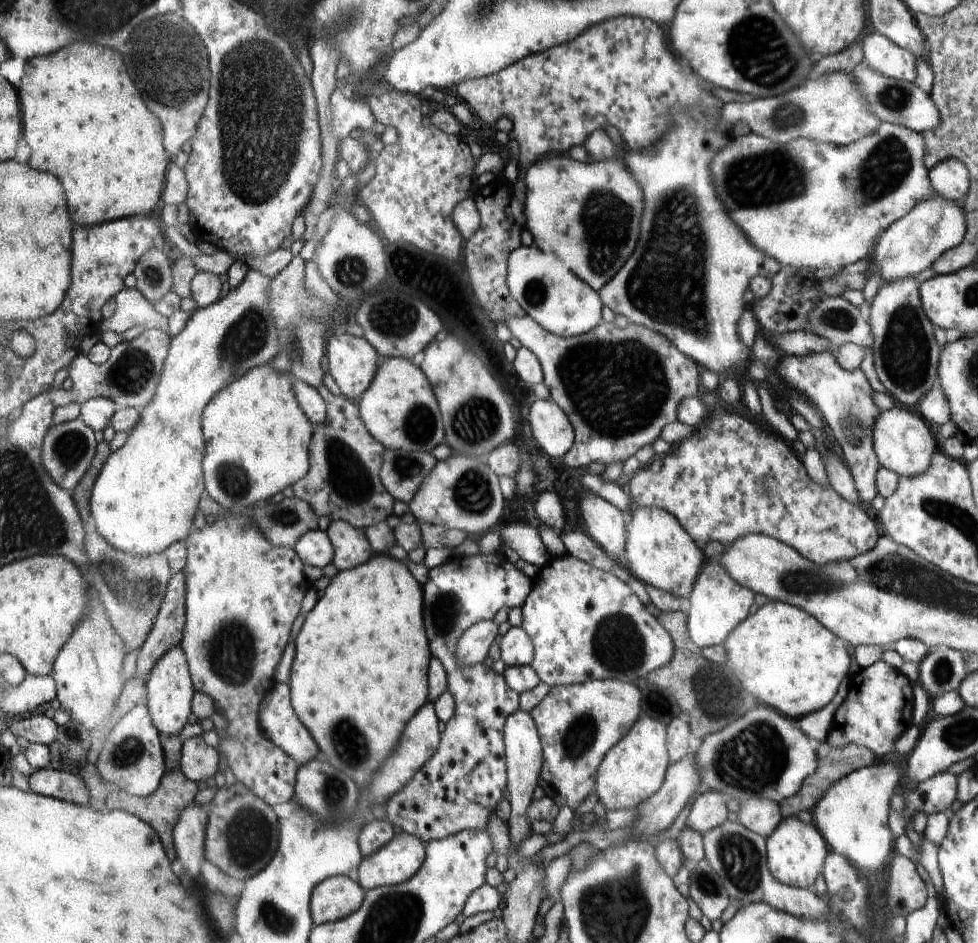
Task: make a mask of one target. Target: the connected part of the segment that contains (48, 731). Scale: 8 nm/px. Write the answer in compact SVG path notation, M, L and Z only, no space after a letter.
M31 715L28 718L12 718L8 730L18 738L26 738L30 743L48 746L56 738L57 724L46 715Z

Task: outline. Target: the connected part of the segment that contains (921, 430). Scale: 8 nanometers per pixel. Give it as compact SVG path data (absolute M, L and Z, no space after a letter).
M898 406L880 412L873 424L873 445L880 460L880 466L895 472L898 476L913 477L925 472L930 466L934 451L940 447L935 434L930 432L926 420Z

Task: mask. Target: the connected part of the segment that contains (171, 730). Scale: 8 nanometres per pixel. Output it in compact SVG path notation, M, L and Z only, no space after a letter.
M182 646L169 648L154 664L146 678L147 700L152 721L160 735L176 736L186 726L186 718L190 716L190 702L194 696L192 688L192 674L190 674L187 656Z

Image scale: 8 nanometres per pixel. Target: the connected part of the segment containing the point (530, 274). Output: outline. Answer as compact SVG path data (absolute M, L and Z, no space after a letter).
M536 244L530 246L520 245L510 254L507 262L507 285L514 300L537 323L545 327L547 331L561 337L579 337L590 333L602 323L602 302L593 287L583 279L568 270L555 255L546 254Z

